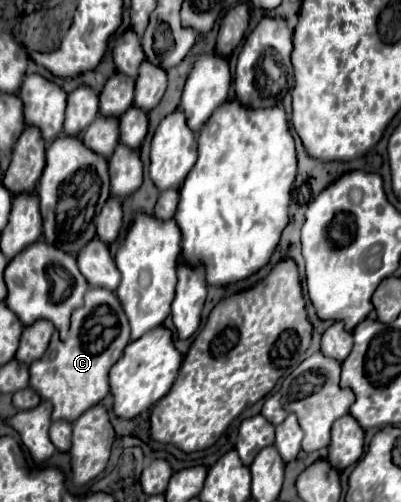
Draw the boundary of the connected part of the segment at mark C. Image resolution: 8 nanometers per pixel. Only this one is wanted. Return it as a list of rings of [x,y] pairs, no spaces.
[[[100,287],[88,289],[84,295],[84,305],[74,309],[74,313],[72,313],[68,337],[60,339],[58,333],[54,333],[46,355],[30,365],[30,387],[36,389],[42,399],[48,399],[54,405],[52,421],[64,419],[64,421],[74,423],[84,411],[88,411],[92,405],[98,405],[110,393],[108,371],[120,359],[120,355],[124,353],[128,343],[130,343],[130,325],[128,325],[126,313],[124,313],[118,297],[106,289],[100,289]]]

